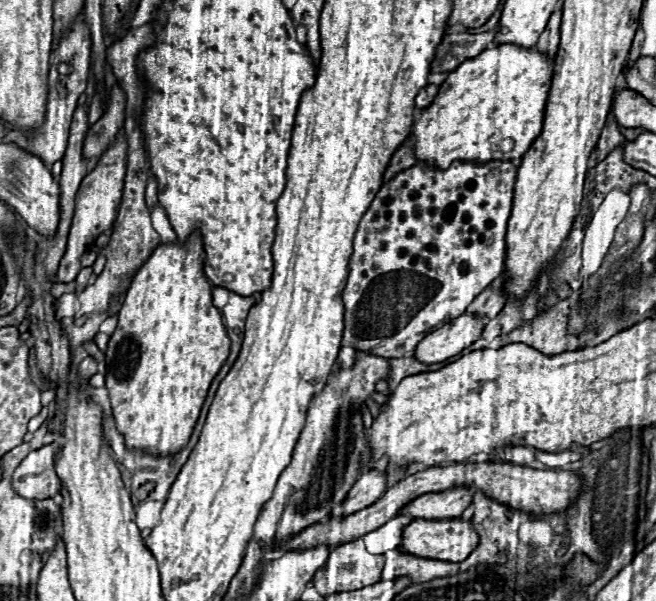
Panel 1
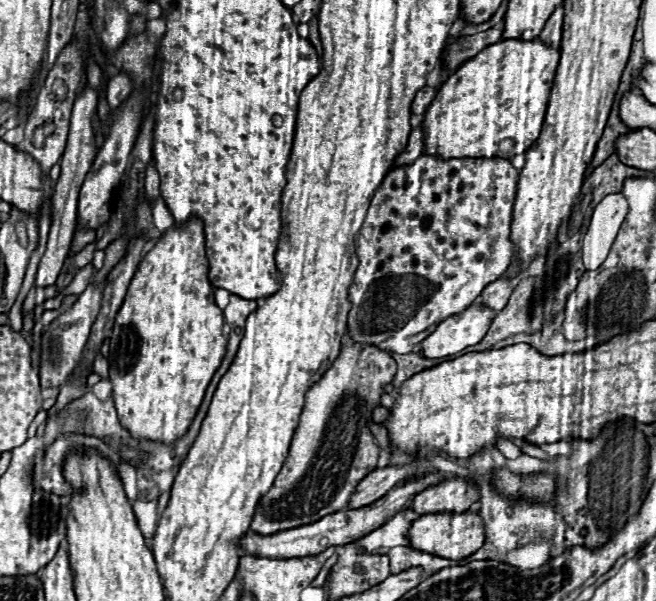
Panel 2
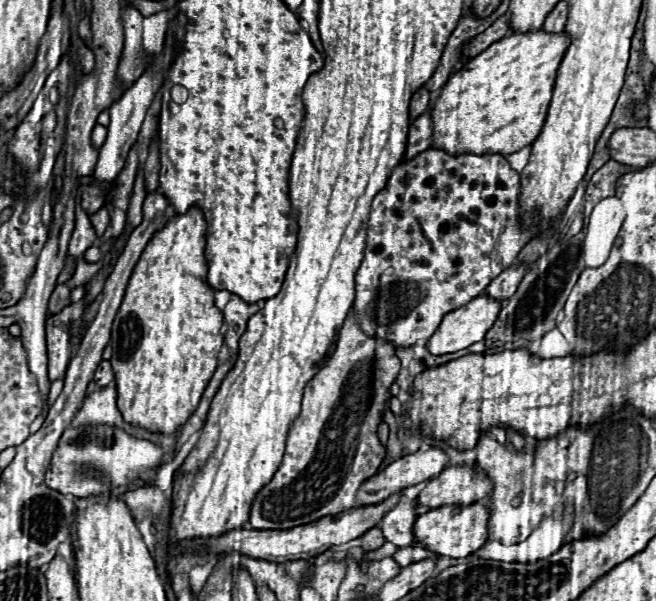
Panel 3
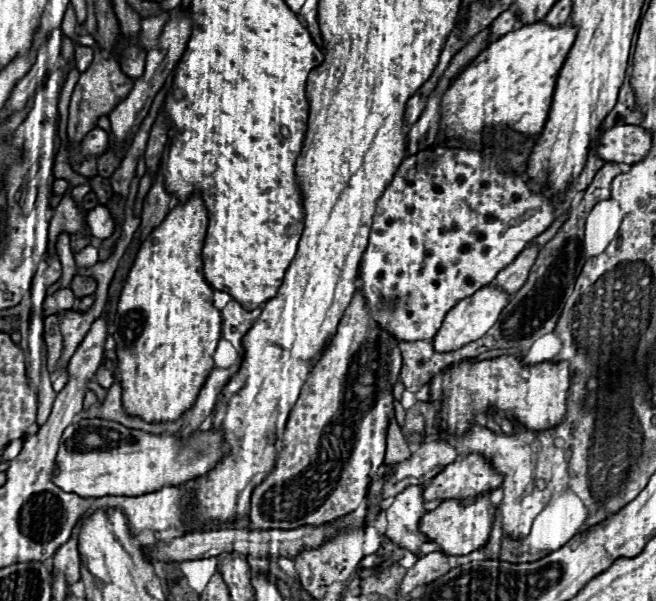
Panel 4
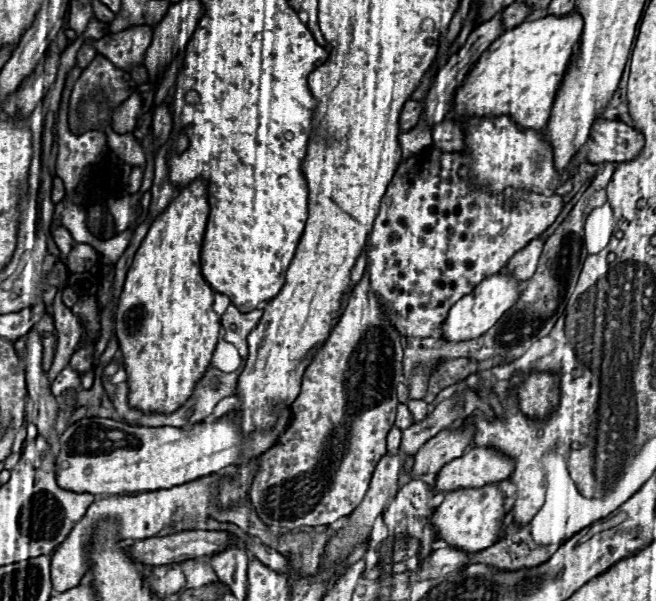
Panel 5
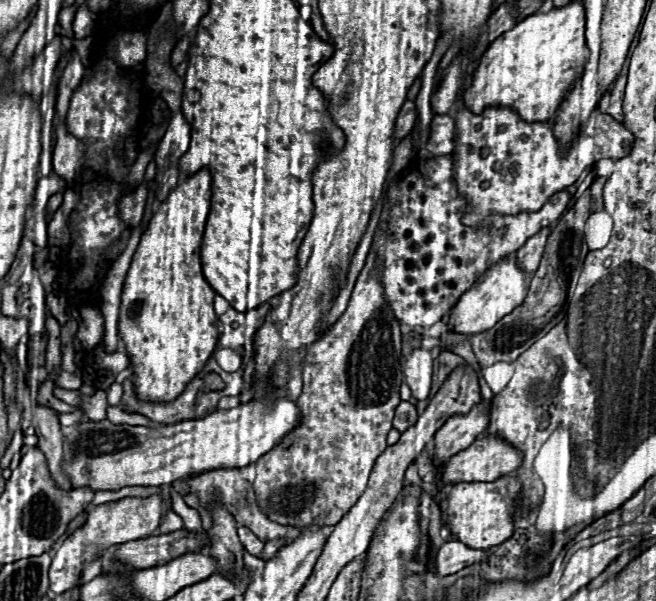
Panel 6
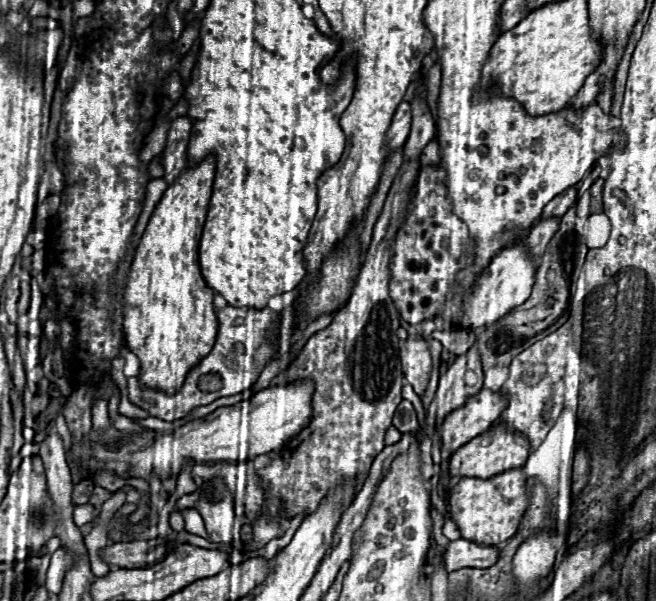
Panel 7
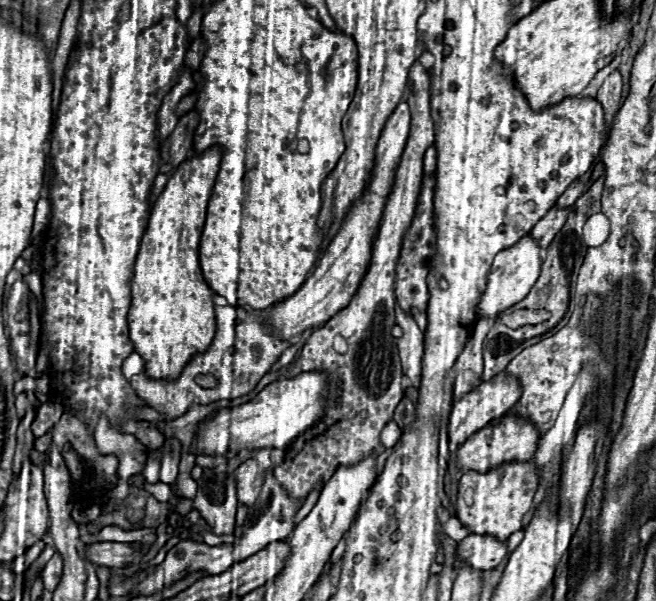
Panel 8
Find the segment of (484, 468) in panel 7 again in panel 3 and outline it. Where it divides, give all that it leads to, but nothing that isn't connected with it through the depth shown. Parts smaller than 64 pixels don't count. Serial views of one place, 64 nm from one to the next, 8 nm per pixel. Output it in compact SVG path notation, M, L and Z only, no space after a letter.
M454 466L428 482L428 486L418 494L418 506L470 506L490 490L492 484L486 474L470 470L468 466Z

